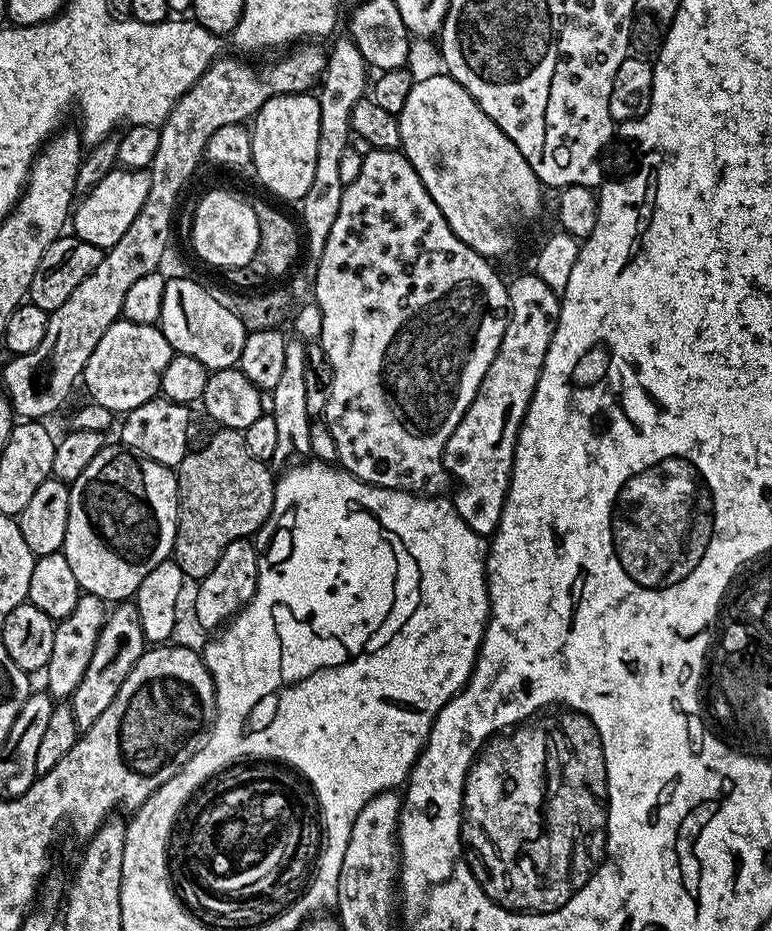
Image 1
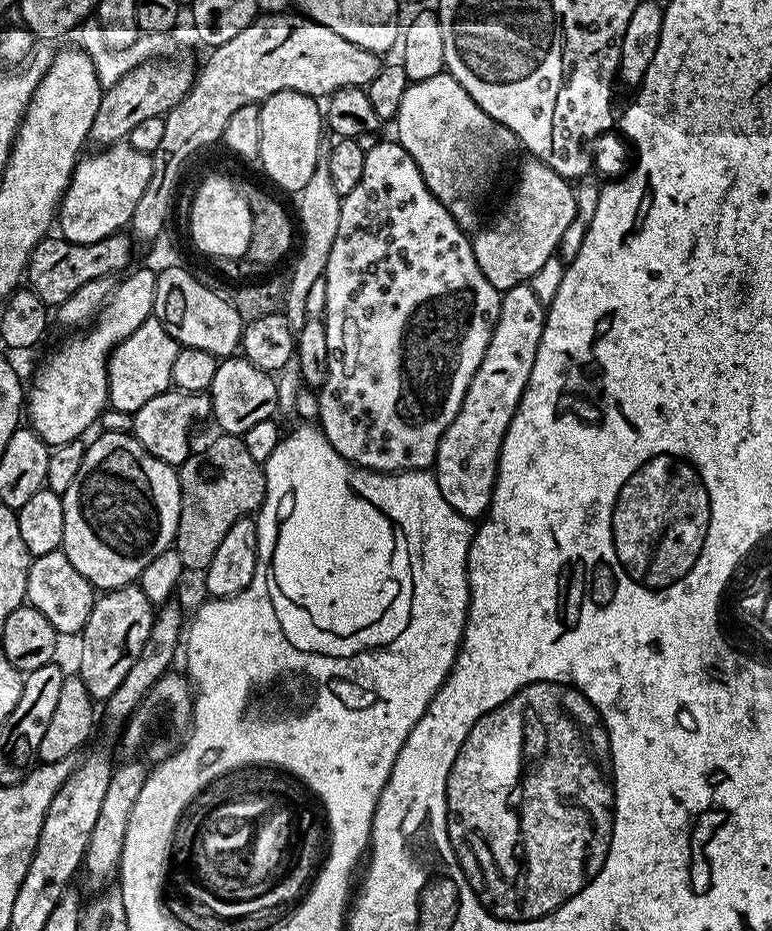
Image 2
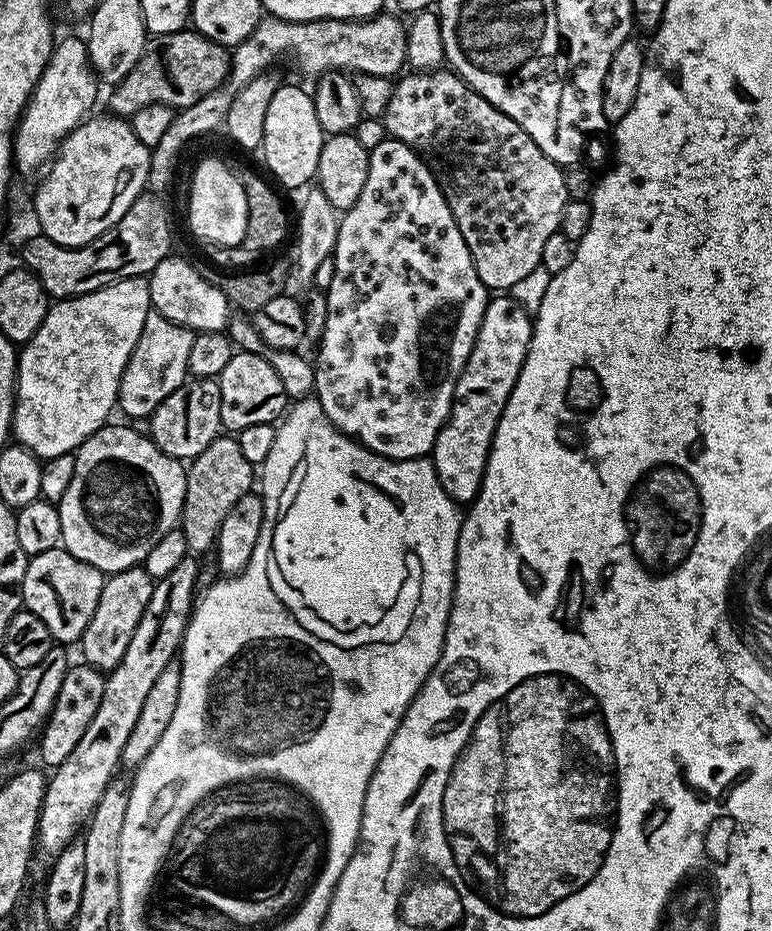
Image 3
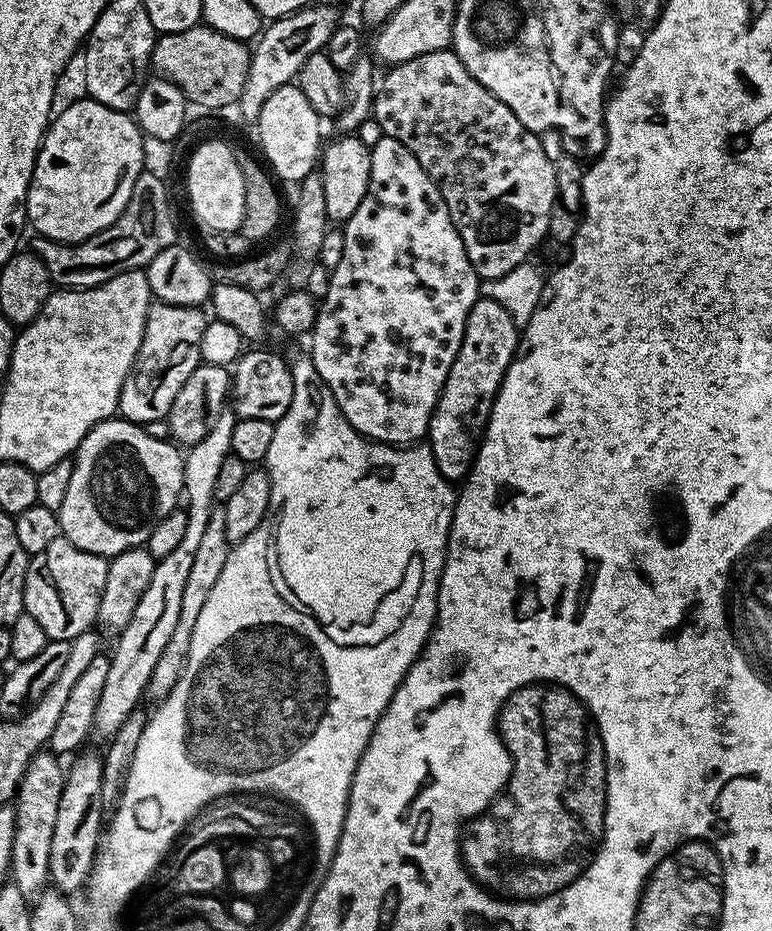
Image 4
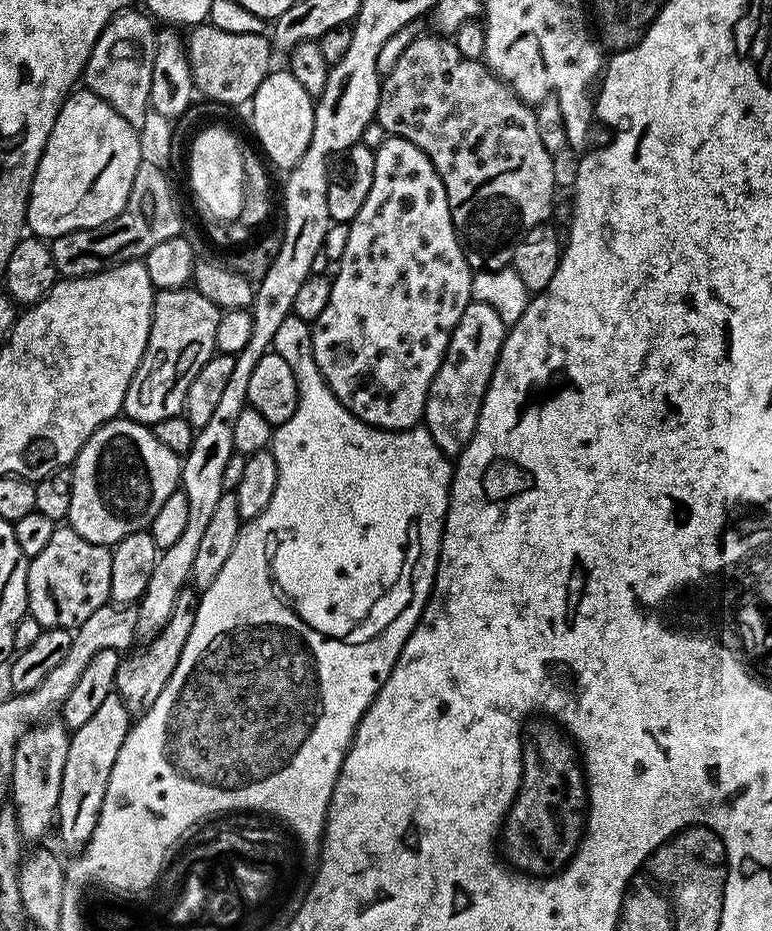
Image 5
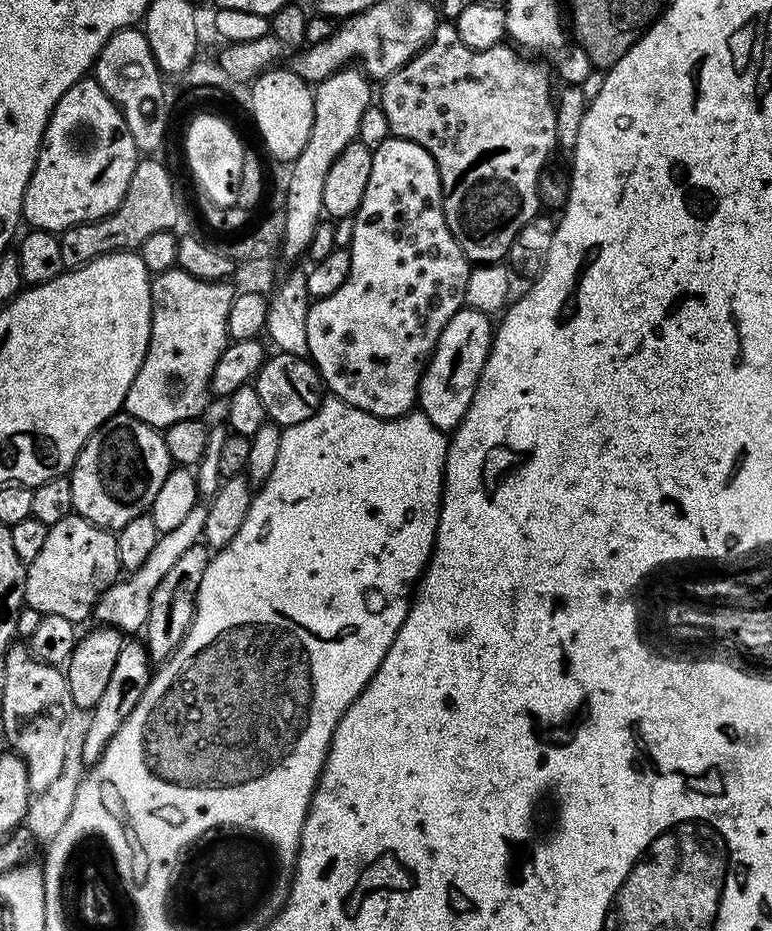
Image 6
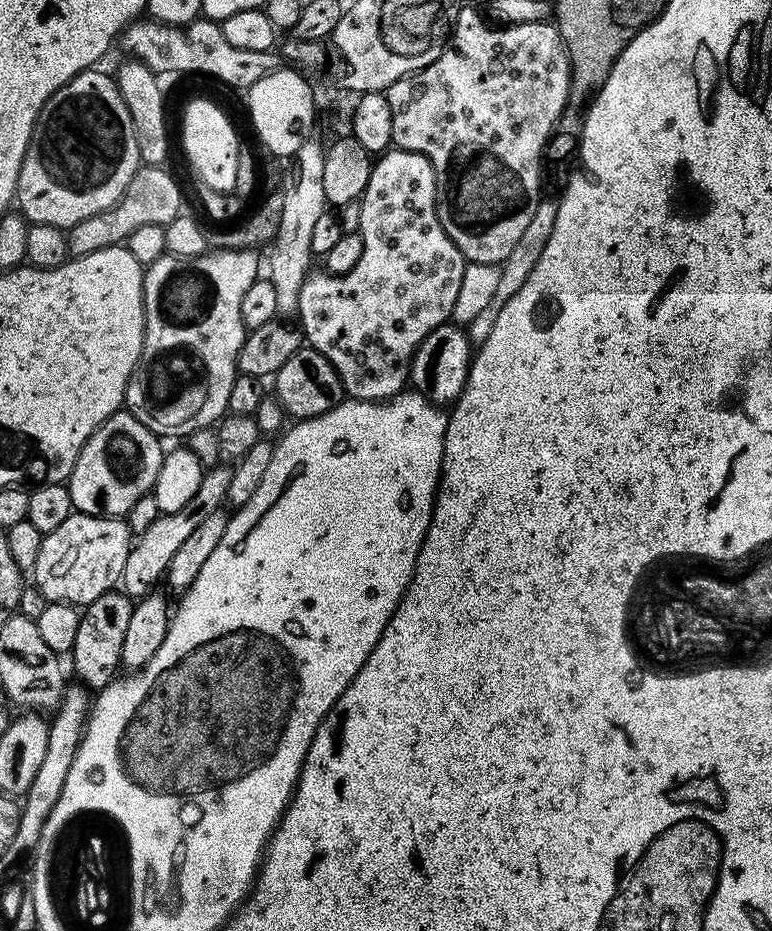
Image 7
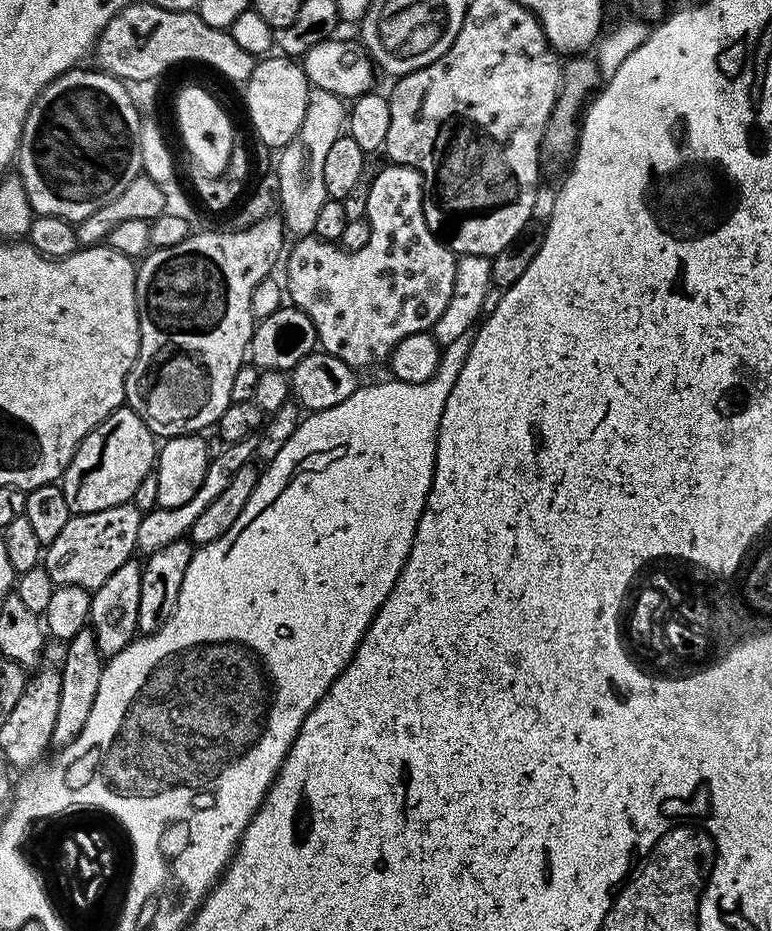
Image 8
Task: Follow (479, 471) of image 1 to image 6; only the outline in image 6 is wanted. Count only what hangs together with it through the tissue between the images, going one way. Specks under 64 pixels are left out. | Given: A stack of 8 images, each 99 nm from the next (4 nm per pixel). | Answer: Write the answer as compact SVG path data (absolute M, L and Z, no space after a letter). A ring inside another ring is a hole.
M467 306L458 309L454 318L446 322L436 349L424 368L418 389L419 411L446 434L456 429L462 418L466 418L466 410L470 410L482 366L486 366L486 358L492 349L494 324L488 320L491 319L487 312L479 312L476 308Z

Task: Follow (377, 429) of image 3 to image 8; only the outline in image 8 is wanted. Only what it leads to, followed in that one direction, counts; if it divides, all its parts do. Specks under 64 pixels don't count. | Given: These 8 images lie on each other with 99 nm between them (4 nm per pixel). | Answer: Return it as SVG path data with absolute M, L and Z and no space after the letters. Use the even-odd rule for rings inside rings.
M389 163L388 168L384 168L380 172L380 180L384 185L380 188L380 200L373 199L370 204L370 242L366 246L362 246L362 250L354 250L353 252L345 250L343 247L337 246L335 243L327 240L319 240L316 235L299 237L296 249L289 251L286 256L286 264L288 260L288 269L285 270L283 279L286 281L286 296L295 307L301 308L310 318L310 322L314 322L314 330L319 347L328 355L338 358L342 362L346 362L346 366L350 366L354 370L360 368L372 368L375 364L383 365L391 356L392 352L398 346L398 342L402 342L402 338L410 338L410 334L418 334L419 332L427 332L432 330L435 323L442 316L442 312L446 310L446 306L450 305L451 295L455 288L455 270L457 264L457 255L451 252L442 241L440 241L430 230L430 226L426 226L426 214L424 213L424 187L422 186L422 178L418 174L418 170L413 168L404 168L400 164Z

